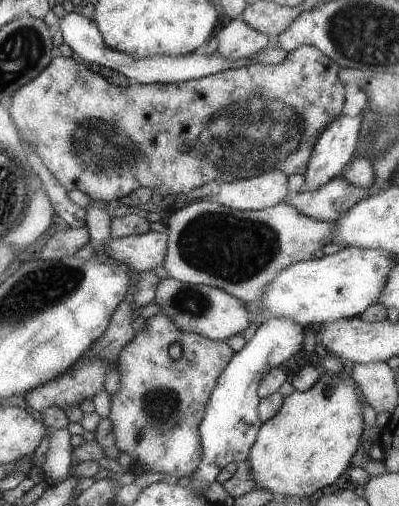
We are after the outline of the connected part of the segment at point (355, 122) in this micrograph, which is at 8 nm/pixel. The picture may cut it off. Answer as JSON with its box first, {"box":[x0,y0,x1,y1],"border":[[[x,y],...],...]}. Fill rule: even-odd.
{"box":[299,114,367,194],"border":[[[359,114],[359,116],[339,116],[335,122],[331,122],[331,126],[327,126],[327,130],[319,136],[315,148],[313,148],[313,156],[309,160],[309,166],[307,166],[307,172],[303,174],[305,180],[299,188],[299,194],[305,194],[305,192],[315,192],[319,190],[321,186],[325,186],[327,182],[331,182],[333,178],[337,178],[345,166],[351,162],[351,158],[355,156],[355,142],[359,138],[359,128],[361,128],[361,120],[365,118],[367,114]]]}

